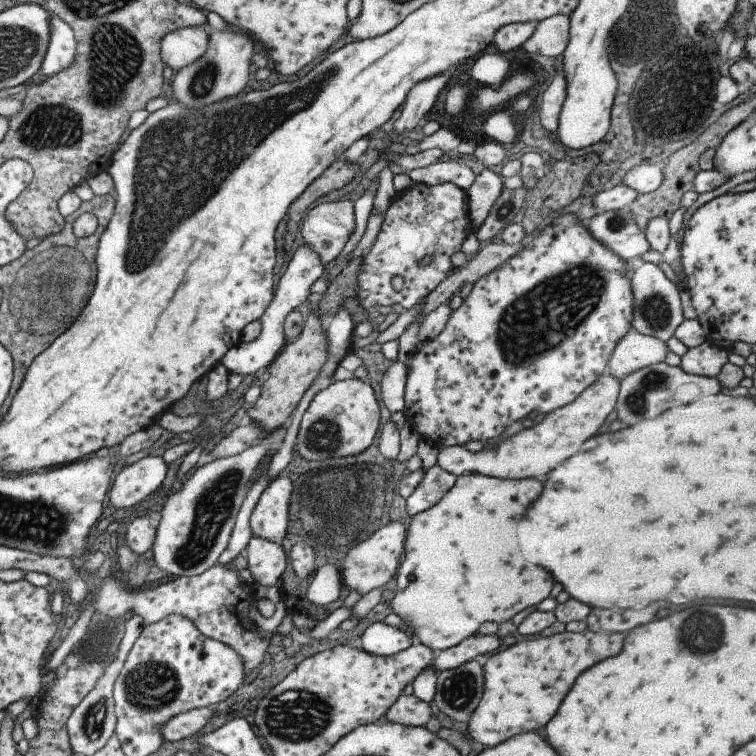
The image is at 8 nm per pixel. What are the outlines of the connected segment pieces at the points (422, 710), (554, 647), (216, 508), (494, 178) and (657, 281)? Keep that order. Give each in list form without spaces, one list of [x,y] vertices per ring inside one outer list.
[[[402,694],[384,717],[390,722],[404,726],[425,727],[434,713],[436,713],[435,709],[426,701],[420,700],[414,695]]]
[[[588,628],[577,633],[564,630],[550,638],[522,640],[486,658],[482,700],[468,722],[470,738],[493,747],[520,733],[541,732],[560,708],[576,678],[596,662],[620,654],[622,642],[624,634],[594,634]]]
[[[291,418],[288,422],[271,432],[271,436],[262,439],[254,446],[247,448],[244,452],[234,455],[233,457],[222,457],[205,464],[197,469],[189,480],[182,486],[182,490],[174,495],[170,495],[164,504],[164,509],[160,512],[161,519],[157,528],[152,552],[154,562],[160,570],[164,570],[167,575],[179,577],[193,577],[194,575],[206,572],[210,567],[218,563],[224,549],[229,545],[229,538],[233,526],[236,524],[236,513],[240,510],[245,496],[247,495],[248,482],[254,476],[254,470],[258,468],[260,460],[265,454],[277,450],[282,446],[284,435],[287,428],[291,425]]]
[[[484,170],[466,191],[473,230],[480,228],[503,189],[500,175]]]
[[[648,262],[634,270],[631,287],[635,300],[633,327],[639,333],[655,336],[666,343],[684,320],[677,284],[671,282],[658,265]]]

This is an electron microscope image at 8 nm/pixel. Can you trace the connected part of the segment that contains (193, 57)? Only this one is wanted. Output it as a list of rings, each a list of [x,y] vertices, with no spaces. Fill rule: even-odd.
[[[186,27],[163,36],[161,59],[176,72],[194,64],[208,50],[209,36],[202,28]]]

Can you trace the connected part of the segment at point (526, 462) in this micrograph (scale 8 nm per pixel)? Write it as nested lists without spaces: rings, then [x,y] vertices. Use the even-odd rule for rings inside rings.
[[[604,372],[596,382],[593,382],[576,400],[551,412],[540,424],[498,443],[496,450],[488,449],[484,444],[481,452],[472,453],[461,446],[444,447],[437,454],[437,465],[452,474],[477,472],[481,475],[501,479],[537,478],[542,482],[562,460],[570,458],[580,450],[580,446],[594,436],[600,426],[606,422],[608,414],[615,409],[619,397],[621,382],[613,374]]]

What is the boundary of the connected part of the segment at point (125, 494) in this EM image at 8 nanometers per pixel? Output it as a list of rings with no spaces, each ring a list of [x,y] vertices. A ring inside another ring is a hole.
[[[148,456],[124,467],[110,487],[110,502],[114,508],[136,506],[159,490],[166,478],[167,464],[162,457]]]

